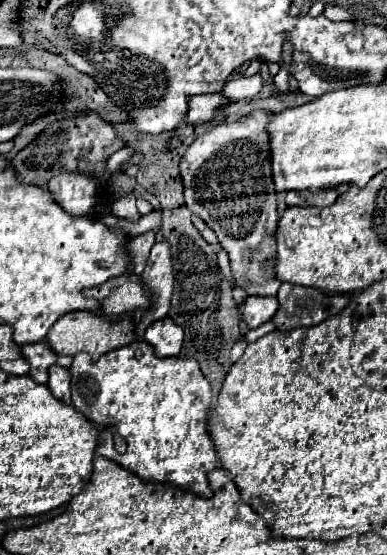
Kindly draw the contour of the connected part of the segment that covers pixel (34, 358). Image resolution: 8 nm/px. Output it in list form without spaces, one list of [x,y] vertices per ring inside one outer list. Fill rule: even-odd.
[[[45,342],[39,344],[27,344],[21,348],[23,356],[27,358],[27,362],[31,364],[31,372],[29,376],[39,382],[39,384],[47,384],[49,378],[49,368],[55,364],[57,354],[51,352],[51,348]]]

